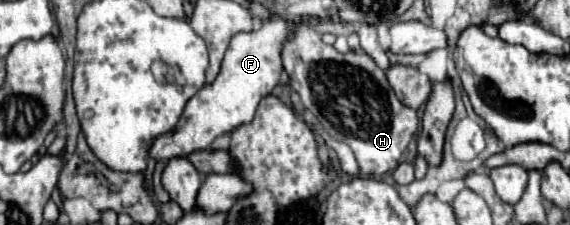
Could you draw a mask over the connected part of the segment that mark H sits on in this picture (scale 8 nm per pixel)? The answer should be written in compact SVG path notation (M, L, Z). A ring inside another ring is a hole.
M299 25L295 37L283 49L283 67L285 71L289 71L289 87L299 93L303 107L319 119L319 123L333 139L343 141L353 149L361 167L361 175L383 175L399 165L401 155L405 153L409 141L419 129L419 117L417 111L409 109L395 97L395 91L391 89L385 71L379 69L371 57L359 55L355 51L339 53L333 45L325 45L315 29Z

